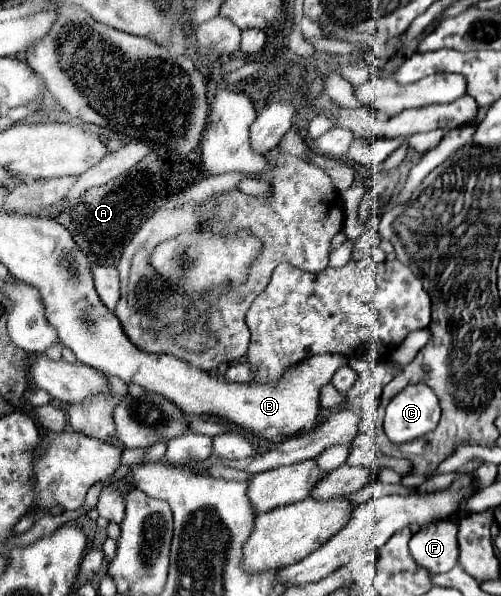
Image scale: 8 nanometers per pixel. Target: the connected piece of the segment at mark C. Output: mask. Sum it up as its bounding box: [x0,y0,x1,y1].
[383,384,440,444]

